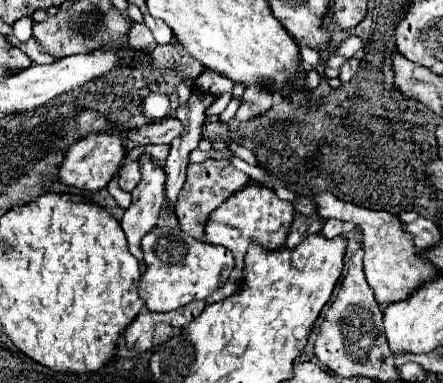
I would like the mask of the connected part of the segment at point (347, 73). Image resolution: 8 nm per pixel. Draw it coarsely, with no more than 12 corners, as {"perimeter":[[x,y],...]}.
{"perimeter":[[349,58],[339,68],[339,80],[349,82],[357,70],[359,60]]}

